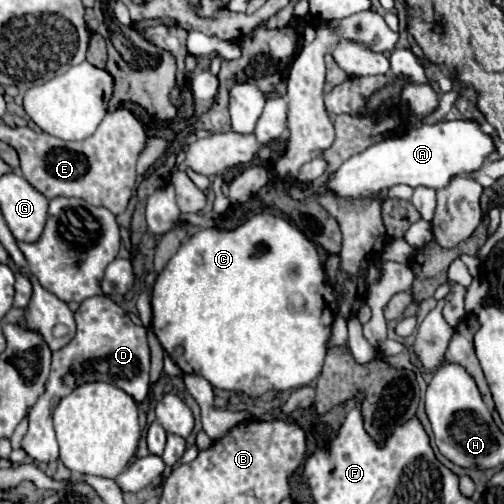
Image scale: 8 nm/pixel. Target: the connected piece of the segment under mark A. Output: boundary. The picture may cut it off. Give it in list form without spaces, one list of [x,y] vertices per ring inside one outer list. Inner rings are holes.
[[[474,118],[424,124],[420,128],[406,130],[398,136],[378,142],[364,152],[352,156],[336,170],[336,174],[330,176],[328,184],[322,186],[320,192],[332,190],[340,198],[360,198],[384,192],[396,184],[440,190],[446,188],[454,176],[480,170],[492,152],[496,152],[494,138],[484,132]]]

